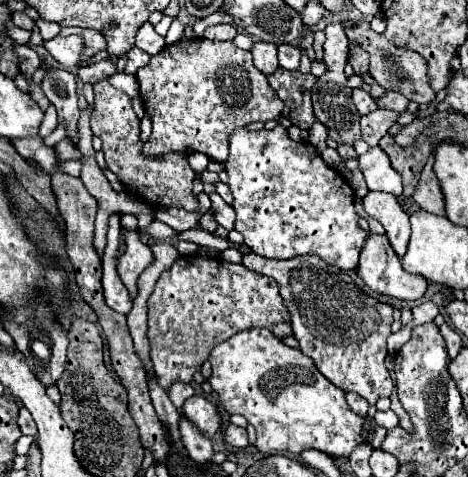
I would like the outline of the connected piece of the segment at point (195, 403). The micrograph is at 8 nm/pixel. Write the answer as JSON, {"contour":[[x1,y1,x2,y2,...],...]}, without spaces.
{"contour":[[191,396,183,404,183,416,193,422,205,438,213,438,219,430,219,416,215,406,203,396]]}

